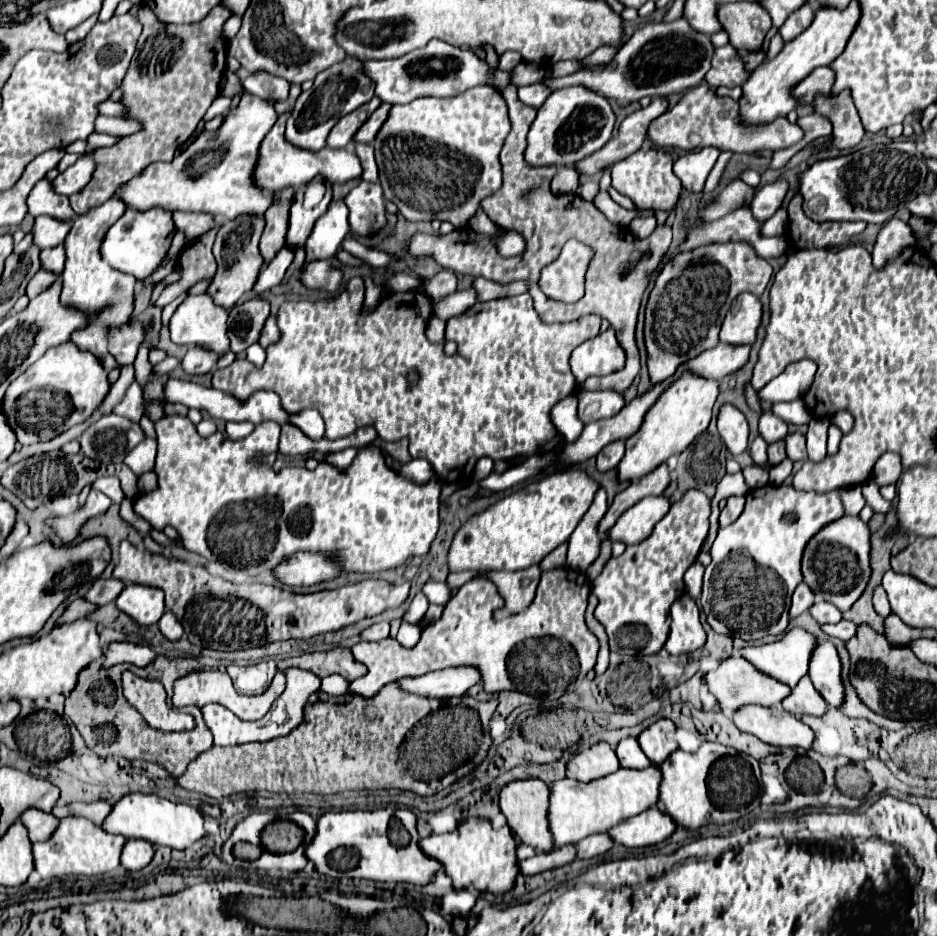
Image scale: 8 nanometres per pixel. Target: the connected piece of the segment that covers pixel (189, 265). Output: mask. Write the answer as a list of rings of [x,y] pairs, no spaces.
[[[216,222],[216,228],[206,232],[204,236],[200,236],[192,246],[188,246],[180,258],[180,280],[176,284],[170,284],[160,298],[156,300],[156,306],[164,308],[166,304],[170,304],[180,292],[192,288],[198,280],[202,278],[212,278],[216,274],[216,262],[212,256],[212,244],[214,244],[214,236],[220,228],[220,222]]]

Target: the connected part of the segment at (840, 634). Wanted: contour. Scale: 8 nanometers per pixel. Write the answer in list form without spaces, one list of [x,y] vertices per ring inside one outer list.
[[[842,620],[838,624],[826,624],[826,626],[822,626],[822,630],[828,636],[836,636],[836,638],[840,638],[840,640],[846,642],[848,638],[852,638],[856,634],[856,624],[850,622],[850,620]]]

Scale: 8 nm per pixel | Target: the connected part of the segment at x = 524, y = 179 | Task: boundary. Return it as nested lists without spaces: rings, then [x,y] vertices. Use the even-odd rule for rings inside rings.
[[[510,86],[502,90],[504,100],[510,108],[510,120],[512,130],[504,142],[504,148],[500,152],[500,164],[502,164],[502,186],[492,196],[482,200],[484,212],[490,216],[490,220],[502,230],[502,232],[518,232],[526,240],[526,248],[520,256],[514,258],[502,258],[498,254],[496,242],[490,236],[478,234],[470,228],[460,228],[450,234],[426,234],[416,232],[410,242],[410,256],[414,260],[422,260],[426,256],[432,256],[440,266],[450,268],[454,272],[470,274],[470,276],[484,276],[488,280],[496,280],[500,284],[512,282],[512,280],[526,280],[530,284],[530,294],[534,298],[534,308],[538,316],[552,324],[552,322],[572,322],[586,314],[598,314],[600,318],[608,320],[610,326],[616,330],[616,338],[620,340],[620,346],[626,352],[626,364],[622,370],[606,376],[592,376],[586,379],[583,388],[590,391],[616,390],[626,392],[634,378],[640,372],[640,354],[634,340],[634,328],[636,328],[636,316],[642,302],[642,292],[648,286],[648,274],[658,266],[664,252],[668,252],[672,242],[672,228],[668,224],[656,226],[656,230],[640,240],[632,236],[628,228],[612,224],[592,202],[582,200],[576,194],[552,194],[550,180],[556,174],[556,166],[528,166],[524,160],[526,150],[526,134],[532,126],[532,120],[536,118],[536,108],[526,106],[516,96],[516,86]],[[576,238],[578,242],[590,246],[594,250],[594,256],[588,264],[586,272],[586,296],[576,304],[562,304],[546,298],[542,290],[538,288],[538,276],[540,270],[552,262],[566,240]]]

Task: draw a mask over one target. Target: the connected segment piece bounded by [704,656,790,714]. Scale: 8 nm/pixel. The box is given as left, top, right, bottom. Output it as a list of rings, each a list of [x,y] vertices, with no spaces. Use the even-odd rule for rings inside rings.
[[[734,656],[728,658],[728,660],[722,660],[718,670],[708,672],[704,680],[706,680],[710,692],[720,702],[724,714],[732,714],[734,710],[738,710],[740,706],[746,706],[746,704],[778,706],[790,694],[790,686],[786,686],[786,684],[774,680],[772,676],[756,670],[746,658],[734,658]]]

